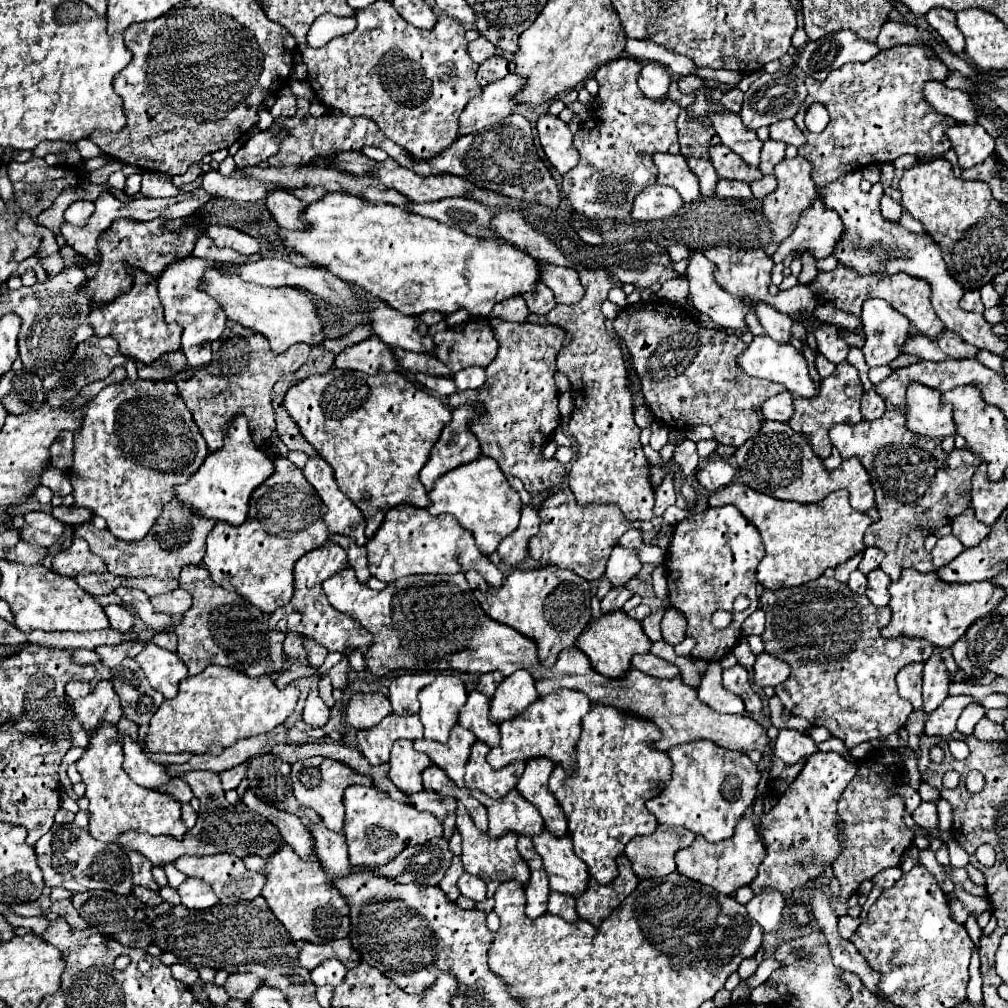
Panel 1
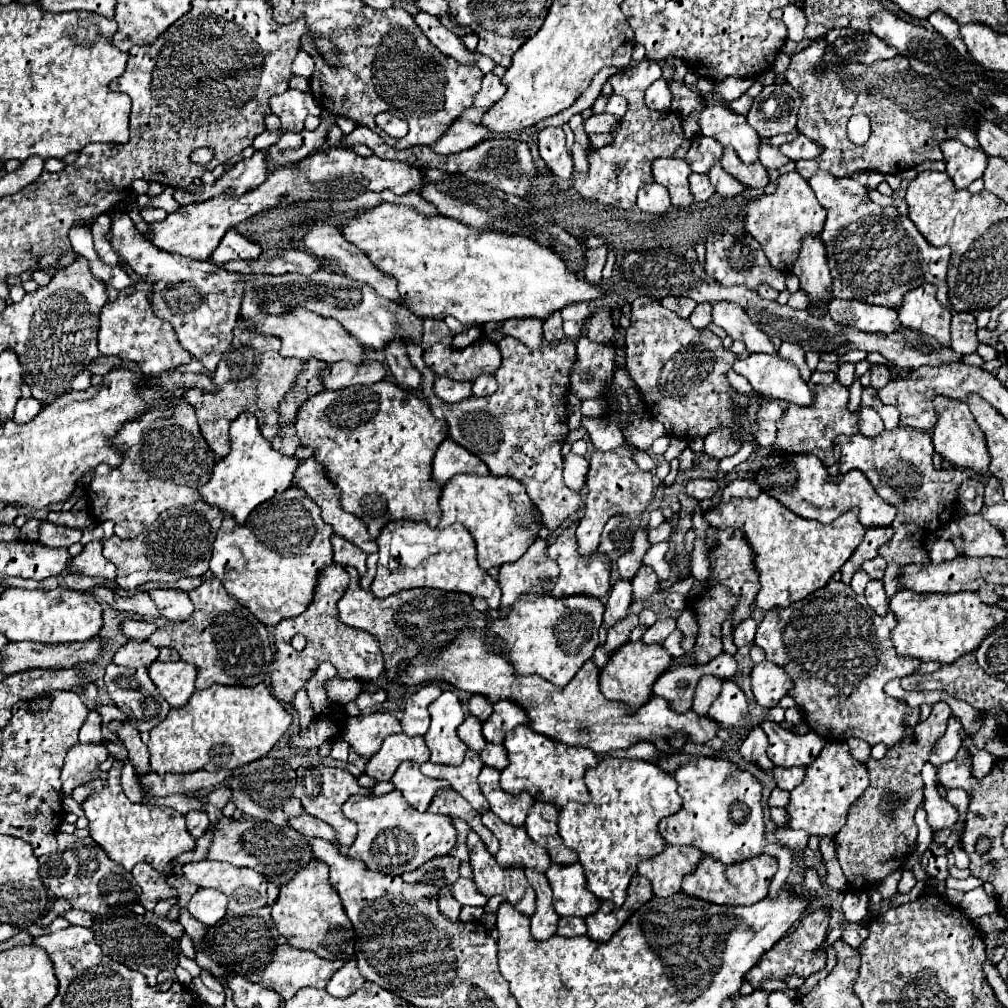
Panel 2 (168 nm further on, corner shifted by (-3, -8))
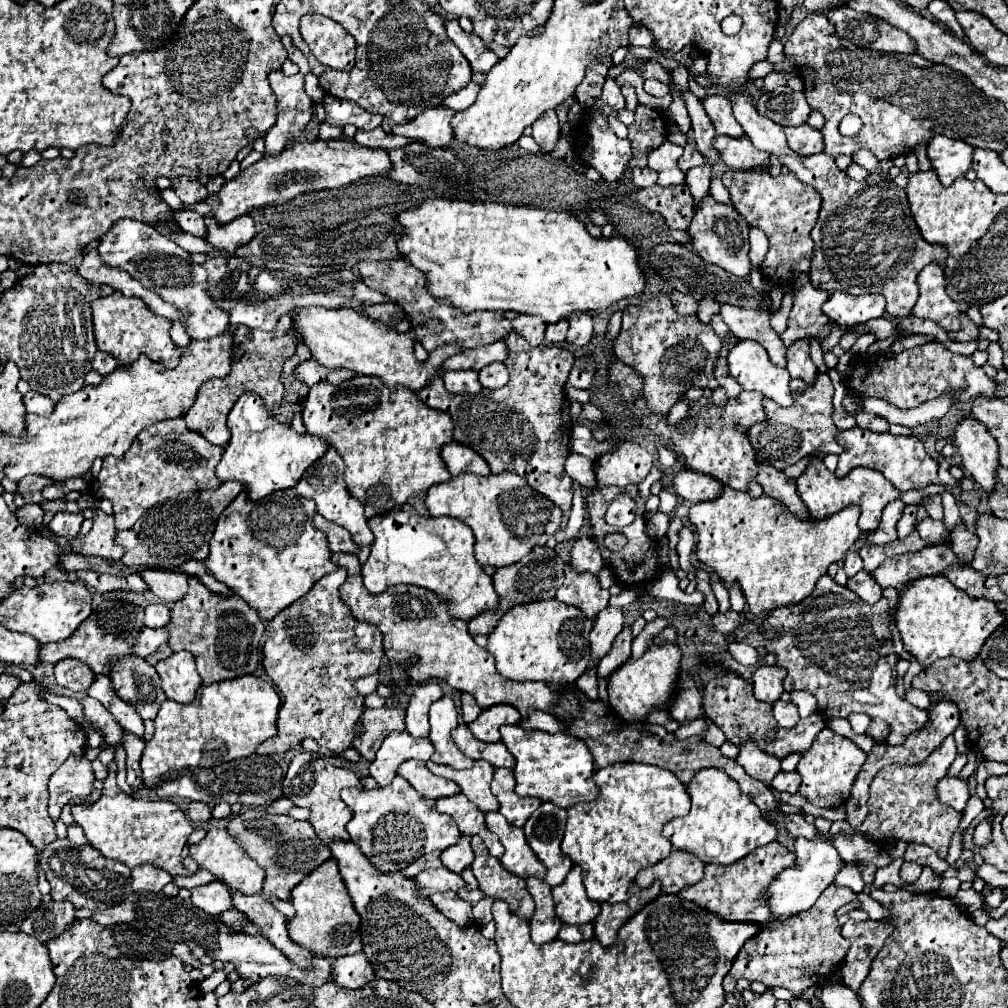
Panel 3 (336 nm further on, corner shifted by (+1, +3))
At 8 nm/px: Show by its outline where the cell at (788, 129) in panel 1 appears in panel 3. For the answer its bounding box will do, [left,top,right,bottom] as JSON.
[785,125,823,157]

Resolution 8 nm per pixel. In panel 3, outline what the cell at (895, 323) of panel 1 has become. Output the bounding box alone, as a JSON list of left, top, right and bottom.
[823,293,885,325]

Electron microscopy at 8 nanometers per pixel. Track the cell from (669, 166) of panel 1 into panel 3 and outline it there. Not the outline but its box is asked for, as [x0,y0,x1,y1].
[649,141,685,185]

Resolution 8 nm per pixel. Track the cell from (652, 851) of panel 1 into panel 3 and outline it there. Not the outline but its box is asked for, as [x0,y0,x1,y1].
[635,849,705,893]

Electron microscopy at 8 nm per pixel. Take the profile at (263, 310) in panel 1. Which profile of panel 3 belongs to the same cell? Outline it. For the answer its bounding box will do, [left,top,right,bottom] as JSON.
[293,307,461,391]

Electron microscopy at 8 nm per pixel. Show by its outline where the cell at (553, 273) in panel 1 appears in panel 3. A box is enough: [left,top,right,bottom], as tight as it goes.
[567,313,593,345]

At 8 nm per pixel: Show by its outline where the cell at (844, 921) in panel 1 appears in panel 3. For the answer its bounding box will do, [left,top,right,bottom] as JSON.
[841,919,893,991]

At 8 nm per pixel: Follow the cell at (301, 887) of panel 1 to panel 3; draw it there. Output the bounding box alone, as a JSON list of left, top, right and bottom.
[287,857,361,957]

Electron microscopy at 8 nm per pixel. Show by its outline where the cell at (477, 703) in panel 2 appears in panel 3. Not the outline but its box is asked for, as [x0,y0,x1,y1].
[461,693,481,723]

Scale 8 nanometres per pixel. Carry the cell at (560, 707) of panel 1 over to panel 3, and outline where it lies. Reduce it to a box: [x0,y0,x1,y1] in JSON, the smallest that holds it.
[501,725,597,807]

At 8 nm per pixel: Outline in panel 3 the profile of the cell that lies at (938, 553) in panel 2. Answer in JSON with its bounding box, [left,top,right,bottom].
[917,517,947,543]

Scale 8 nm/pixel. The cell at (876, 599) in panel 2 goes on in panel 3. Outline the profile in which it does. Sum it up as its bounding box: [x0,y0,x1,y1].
[847,571,881,605]

